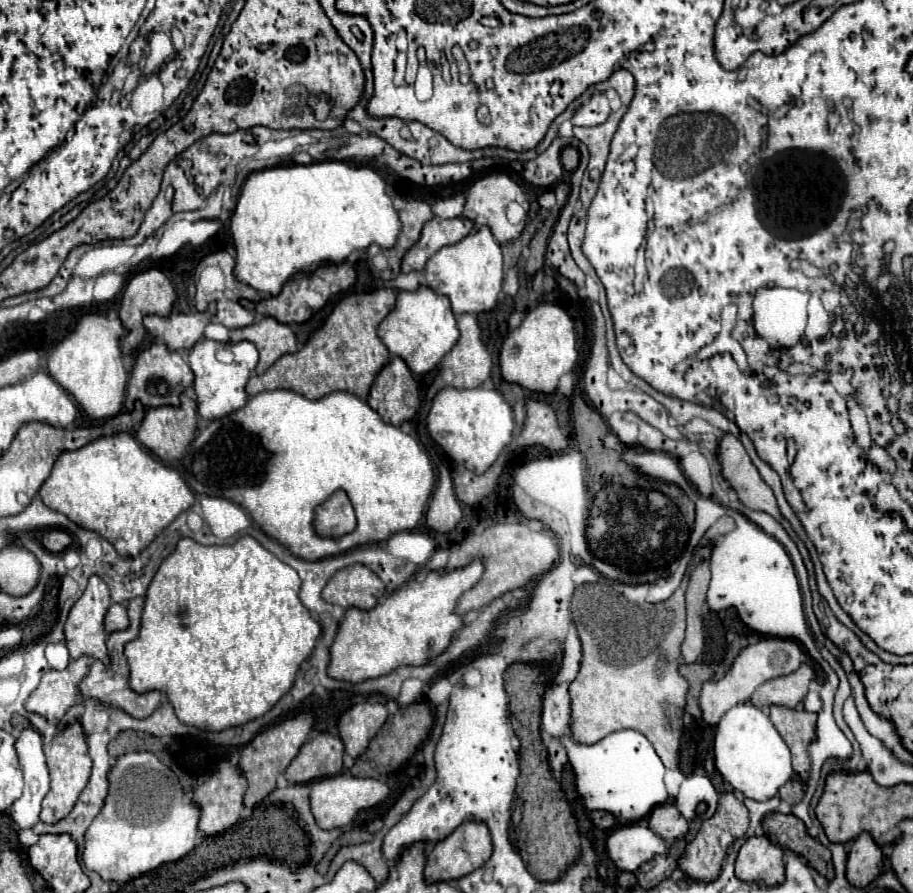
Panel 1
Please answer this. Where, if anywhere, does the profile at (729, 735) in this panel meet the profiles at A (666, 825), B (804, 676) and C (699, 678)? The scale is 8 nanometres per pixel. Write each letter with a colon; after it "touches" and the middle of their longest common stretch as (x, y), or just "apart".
A: apart
B: touches (756, 706)
C: apart

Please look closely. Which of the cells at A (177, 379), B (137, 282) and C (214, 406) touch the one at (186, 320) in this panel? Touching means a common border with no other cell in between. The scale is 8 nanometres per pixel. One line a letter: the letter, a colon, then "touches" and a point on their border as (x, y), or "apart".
A: touches (167, 348)
B: touches (152, 314)
C: touches (194, 344)

